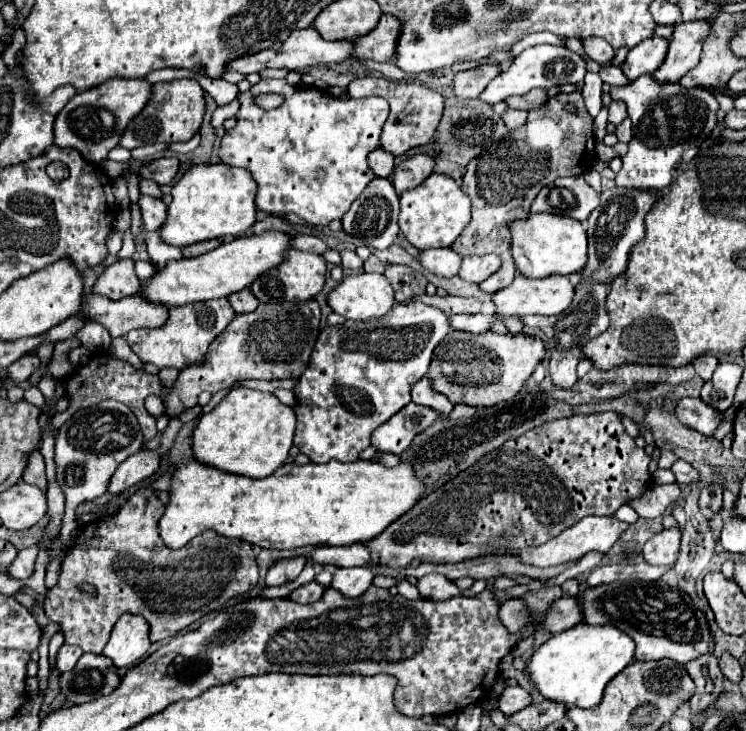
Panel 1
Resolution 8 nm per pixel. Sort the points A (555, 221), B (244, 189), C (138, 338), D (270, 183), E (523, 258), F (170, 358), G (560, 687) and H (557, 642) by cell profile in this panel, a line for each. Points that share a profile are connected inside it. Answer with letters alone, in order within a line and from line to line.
A E
B
C F
D
G H

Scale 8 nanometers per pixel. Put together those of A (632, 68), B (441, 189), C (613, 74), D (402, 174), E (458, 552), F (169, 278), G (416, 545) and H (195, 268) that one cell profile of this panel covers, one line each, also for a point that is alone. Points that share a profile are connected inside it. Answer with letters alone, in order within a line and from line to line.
A
B
C
D
E G
F H

